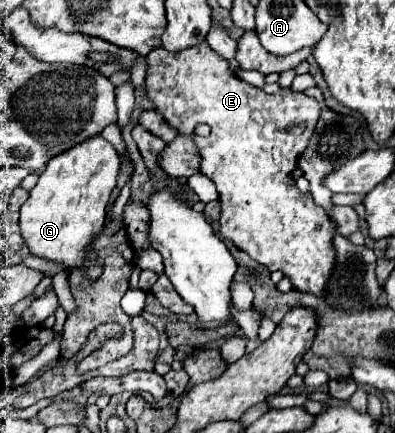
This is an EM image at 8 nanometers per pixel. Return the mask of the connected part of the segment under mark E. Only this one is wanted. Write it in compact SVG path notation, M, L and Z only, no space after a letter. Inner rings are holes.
M206 41L176 53L164 49L162 45L152 49L152 53L146 55L146 93L154 103L156 113L160 113L180 135L190 137L196 143L202 159L200 173L210 177L220 193L220 235L246 251L258 263L268 265L270 271L280 269L286 277L292 279L296 289L322 295L334 267L334 225L326 211L320 209L320 205L316 205L310 195L304 195L296 187L292 177L296 161L302 149L306 149L318 121L318 101L294 89L280 89L276 95L268 95L262 89L252 87L250 83L236 77L228 61L220 57ZM198 123L208 123L212 127L208 137L194 133Z

